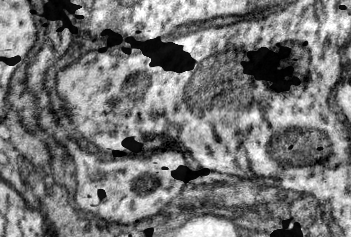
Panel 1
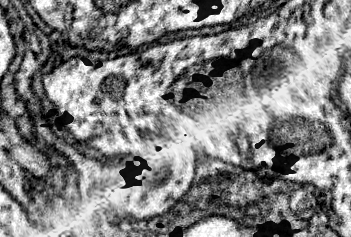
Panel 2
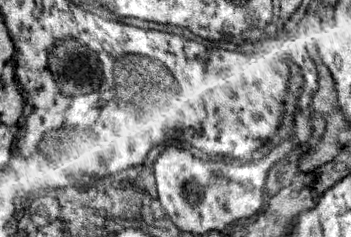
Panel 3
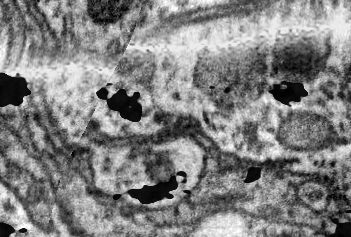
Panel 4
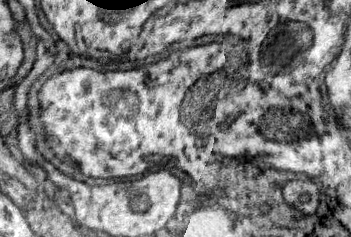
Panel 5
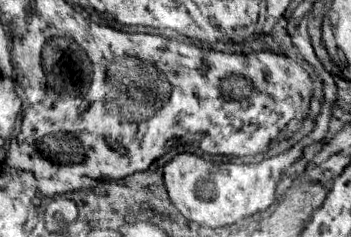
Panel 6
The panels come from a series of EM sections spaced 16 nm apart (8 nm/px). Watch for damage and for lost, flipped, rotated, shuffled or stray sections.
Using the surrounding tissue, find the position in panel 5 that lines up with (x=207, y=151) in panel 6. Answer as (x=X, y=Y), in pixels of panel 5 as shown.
(x=138, y=172)

